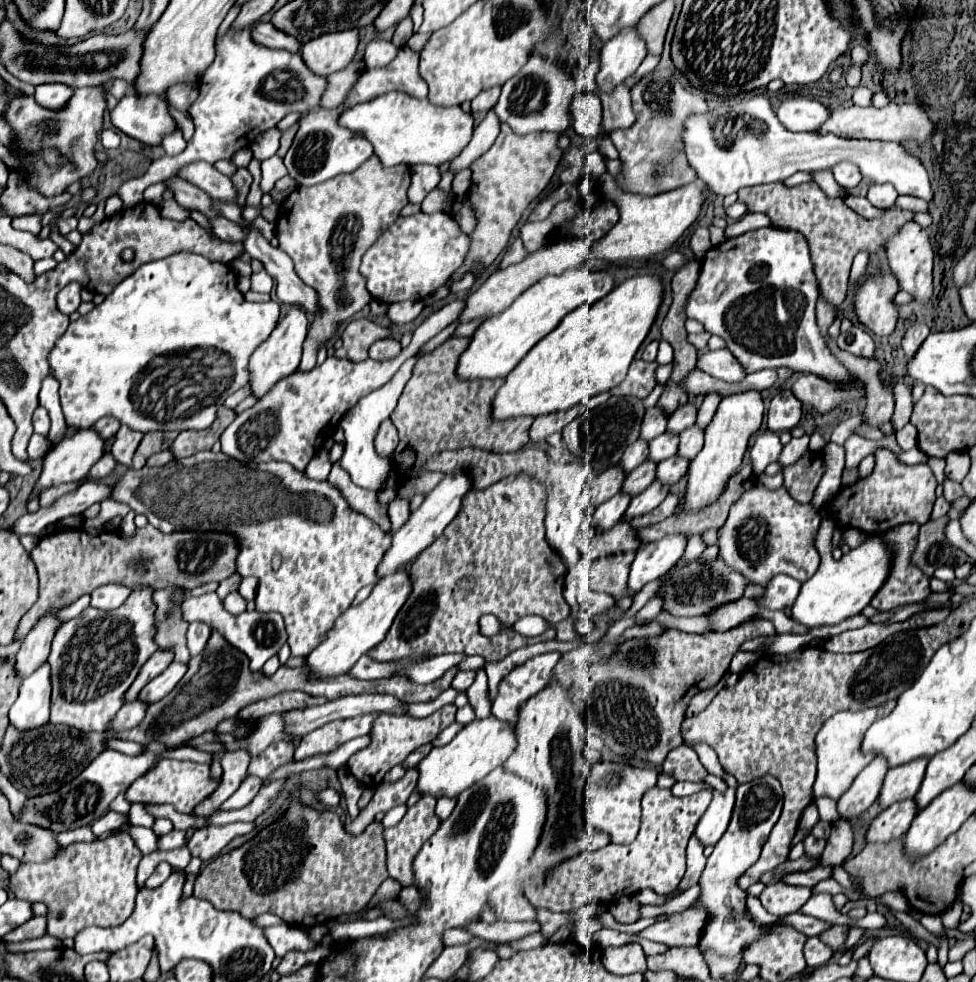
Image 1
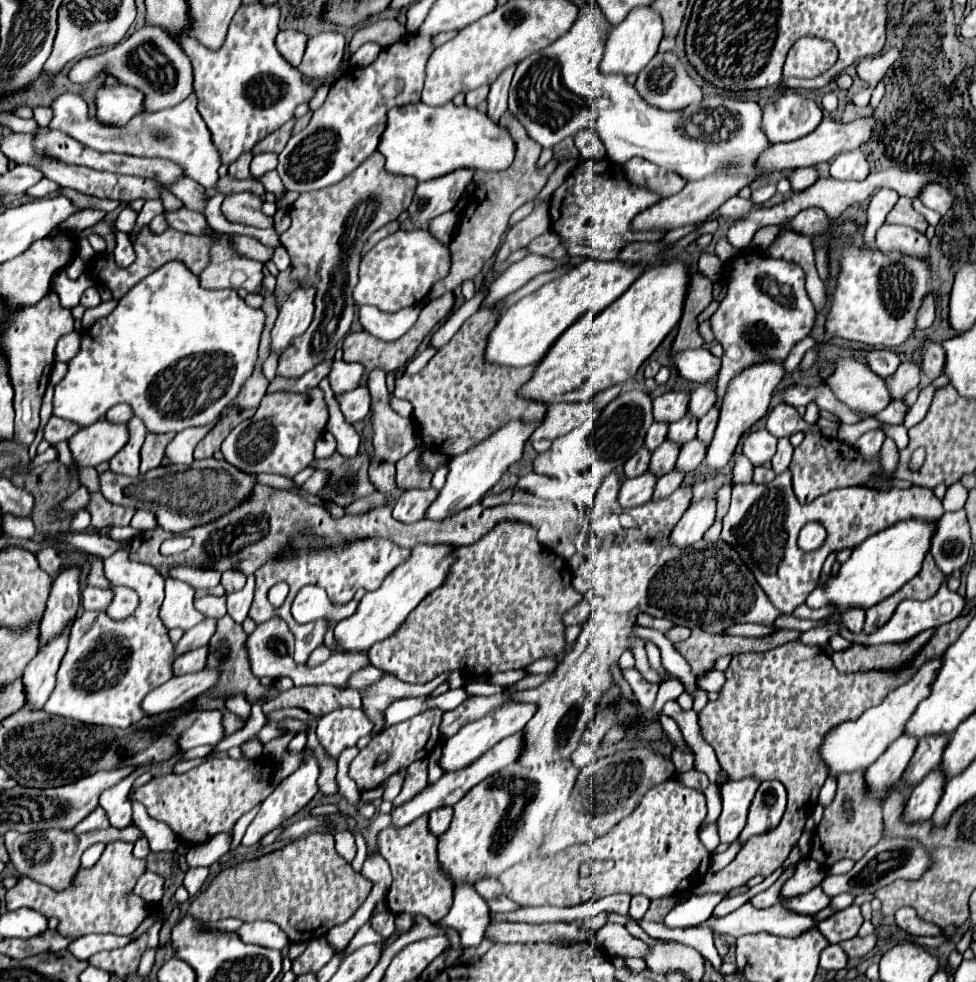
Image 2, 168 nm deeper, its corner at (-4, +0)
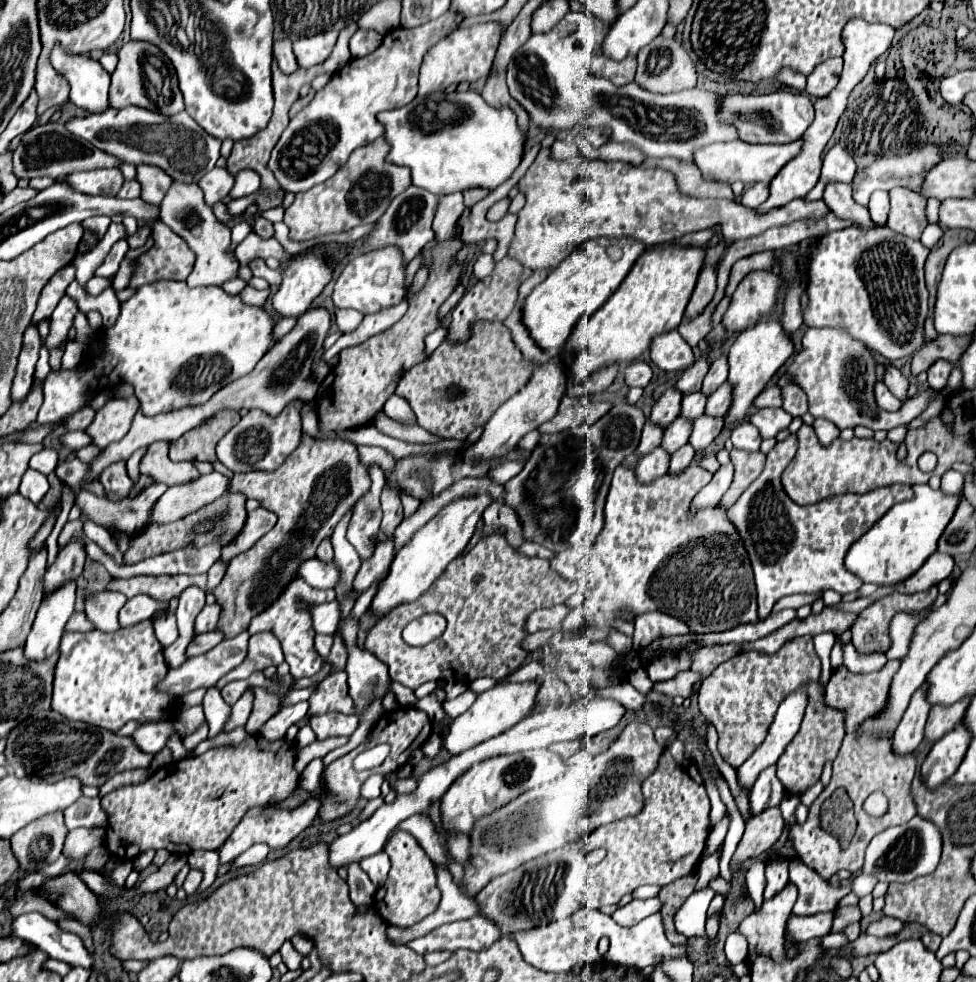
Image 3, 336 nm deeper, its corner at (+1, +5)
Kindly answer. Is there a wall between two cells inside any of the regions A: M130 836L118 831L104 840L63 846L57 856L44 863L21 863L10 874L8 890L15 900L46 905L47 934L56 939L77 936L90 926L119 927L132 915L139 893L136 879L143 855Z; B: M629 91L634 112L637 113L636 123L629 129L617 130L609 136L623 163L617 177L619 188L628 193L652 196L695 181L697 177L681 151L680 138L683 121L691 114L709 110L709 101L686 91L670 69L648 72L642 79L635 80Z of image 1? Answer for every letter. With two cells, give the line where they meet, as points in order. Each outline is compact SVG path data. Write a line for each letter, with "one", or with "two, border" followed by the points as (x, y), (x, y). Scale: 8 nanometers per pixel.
A: one
B: one

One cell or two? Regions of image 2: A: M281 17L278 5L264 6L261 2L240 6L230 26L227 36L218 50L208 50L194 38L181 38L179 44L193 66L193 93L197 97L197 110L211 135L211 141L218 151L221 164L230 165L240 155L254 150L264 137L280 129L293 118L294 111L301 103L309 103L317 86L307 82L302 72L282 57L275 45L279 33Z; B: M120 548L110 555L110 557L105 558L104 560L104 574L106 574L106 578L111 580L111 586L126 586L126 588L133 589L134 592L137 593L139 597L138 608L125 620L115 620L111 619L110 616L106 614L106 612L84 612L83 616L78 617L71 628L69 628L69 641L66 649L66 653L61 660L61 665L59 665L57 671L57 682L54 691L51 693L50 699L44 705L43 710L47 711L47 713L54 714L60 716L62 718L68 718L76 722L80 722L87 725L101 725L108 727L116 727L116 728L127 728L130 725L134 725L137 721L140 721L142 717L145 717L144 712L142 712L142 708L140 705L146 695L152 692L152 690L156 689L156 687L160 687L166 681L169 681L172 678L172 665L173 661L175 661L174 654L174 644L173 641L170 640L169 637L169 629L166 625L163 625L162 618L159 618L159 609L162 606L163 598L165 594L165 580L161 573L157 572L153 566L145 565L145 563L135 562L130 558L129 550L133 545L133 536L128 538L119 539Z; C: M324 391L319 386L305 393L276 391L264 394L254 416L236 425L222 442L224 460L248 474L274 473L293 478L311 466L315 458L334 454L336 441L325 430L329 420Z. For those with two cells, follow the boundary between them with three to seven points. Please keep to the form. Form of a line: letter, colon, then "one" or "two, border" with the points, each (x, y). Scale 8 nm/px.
A: one
B: one
C: two, border (325, 431), (315, 441), (315, 457)

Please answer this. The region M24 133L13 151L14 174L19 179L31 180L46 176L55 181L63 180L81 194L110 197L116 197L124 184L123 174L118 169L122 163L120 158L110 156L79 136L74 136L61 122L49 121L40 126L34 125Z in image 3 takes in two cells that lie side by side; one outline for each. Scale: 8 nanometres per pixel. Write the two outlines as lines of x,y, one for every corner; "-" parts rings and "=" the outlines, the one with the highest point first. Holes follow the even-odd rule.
49,121
47,124
34,125
21,136
21,142
13,151
14,174
19,179
31,180
37,177
50,177
55,181
64,180
74,172
95,170
95,168
115,168
122,163
120,158
88,144
79,136
74,136
61,122
=
118,167
95,168
95,170
74,172
66,176
63,181
81,194
116,197
124,184
124,177

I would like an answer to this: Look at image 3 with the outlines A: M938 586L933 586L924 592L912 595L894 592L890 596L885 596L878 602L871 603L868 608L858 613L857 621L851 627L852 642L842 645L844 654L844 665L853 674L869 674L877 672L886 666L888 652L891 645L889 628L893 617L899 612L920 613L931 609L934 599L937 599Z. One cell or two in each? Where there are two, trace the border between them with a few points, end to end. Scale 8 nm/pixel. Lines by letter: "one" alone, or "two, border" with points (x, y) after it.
A: two, border (851, 642), (852, 646), (860, 653), (868, 654), (877, 651), (885, 655)

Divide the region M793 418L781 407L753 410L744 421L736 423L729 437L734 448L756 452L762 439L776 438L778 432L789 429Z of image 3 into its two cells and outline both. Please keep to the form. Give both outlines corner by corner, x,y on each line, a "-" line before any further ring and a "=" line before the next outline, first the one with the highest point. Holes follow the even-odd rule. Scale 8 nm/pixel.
781,407
753,410
747,416
748,422
753,423
762,439
776,438
778,432
789,429
793,418
=
748,419
736,423
733,432
729,435
734,448
748,452
756,452
760,449
762,436
758,434
757,428

